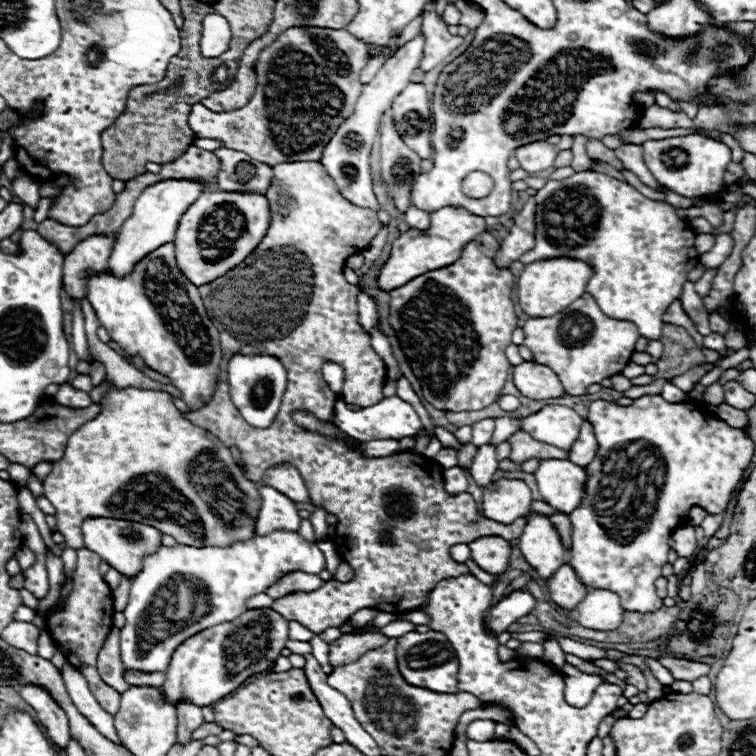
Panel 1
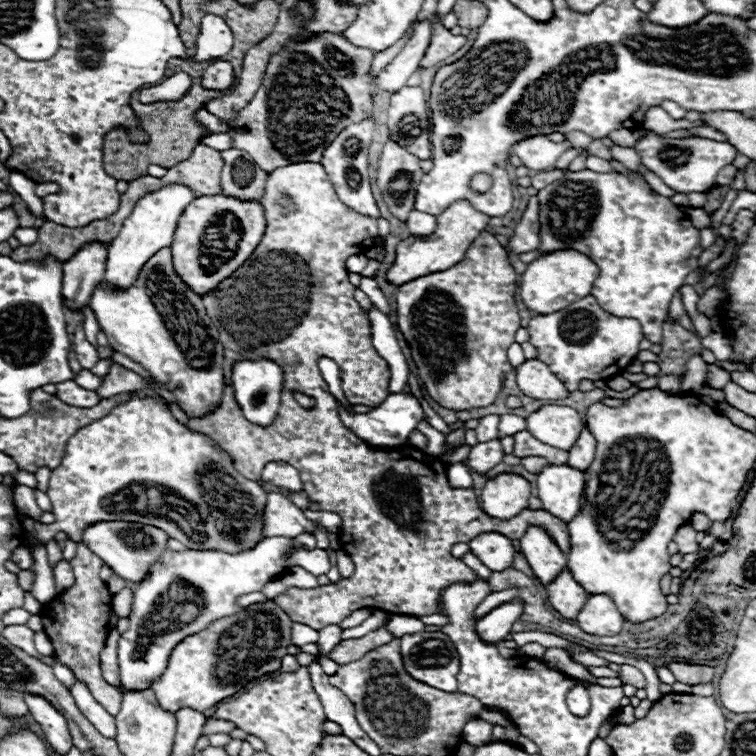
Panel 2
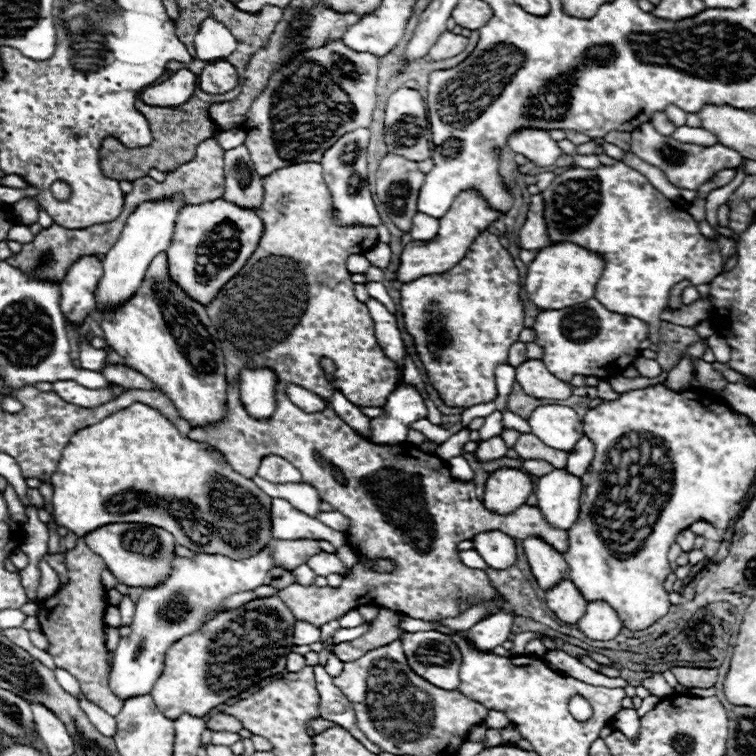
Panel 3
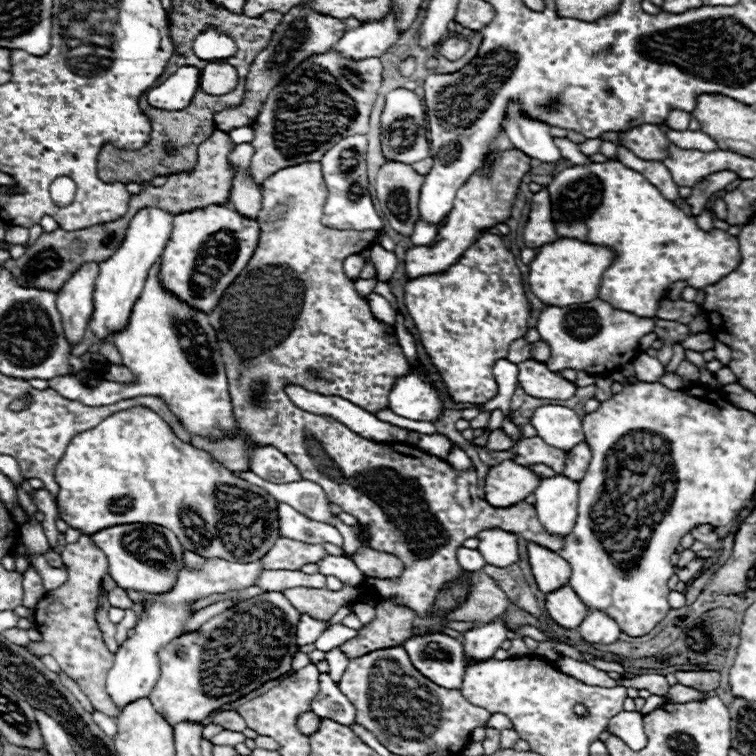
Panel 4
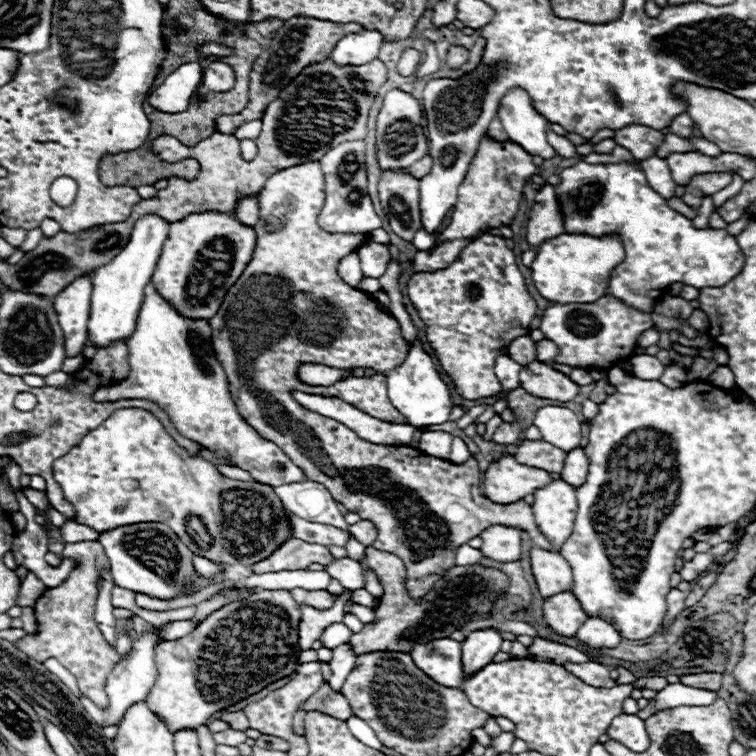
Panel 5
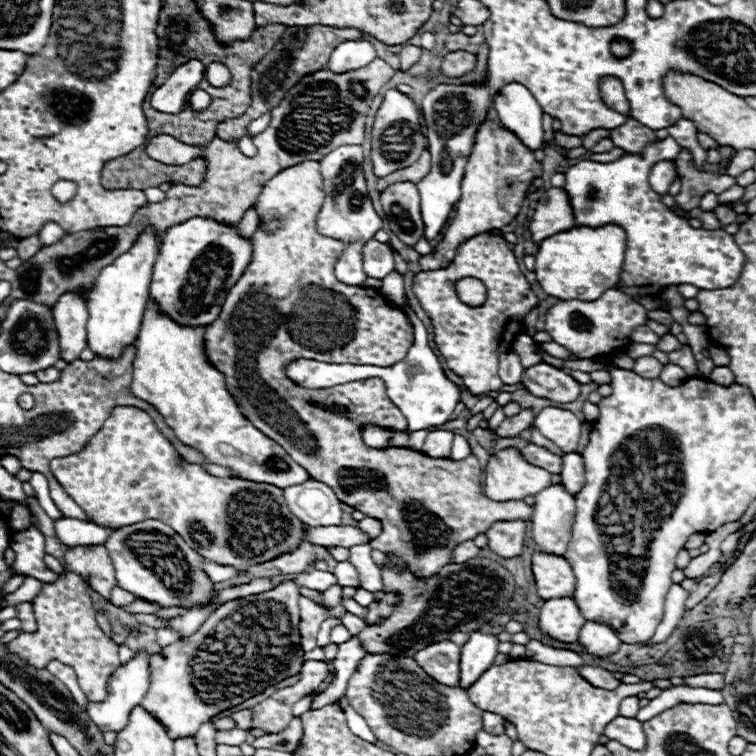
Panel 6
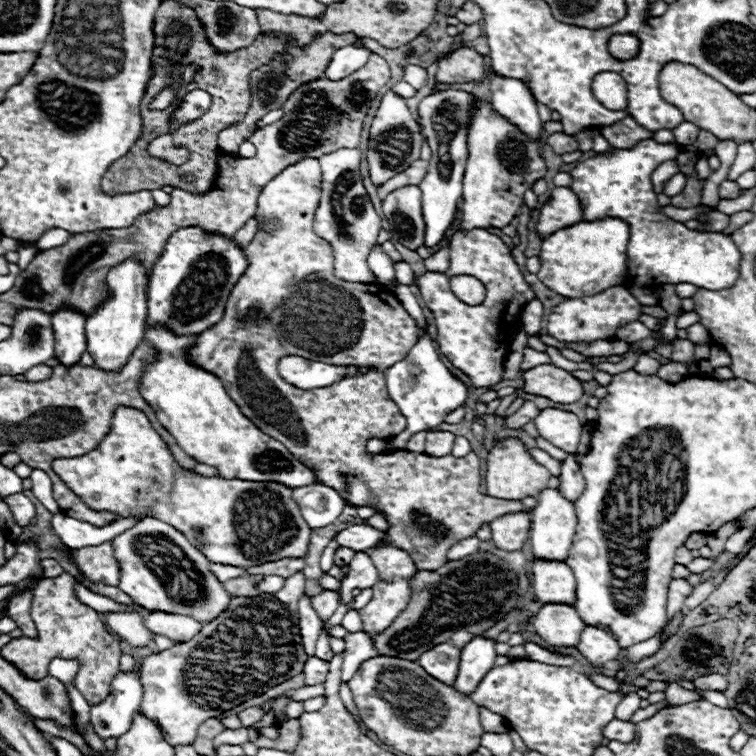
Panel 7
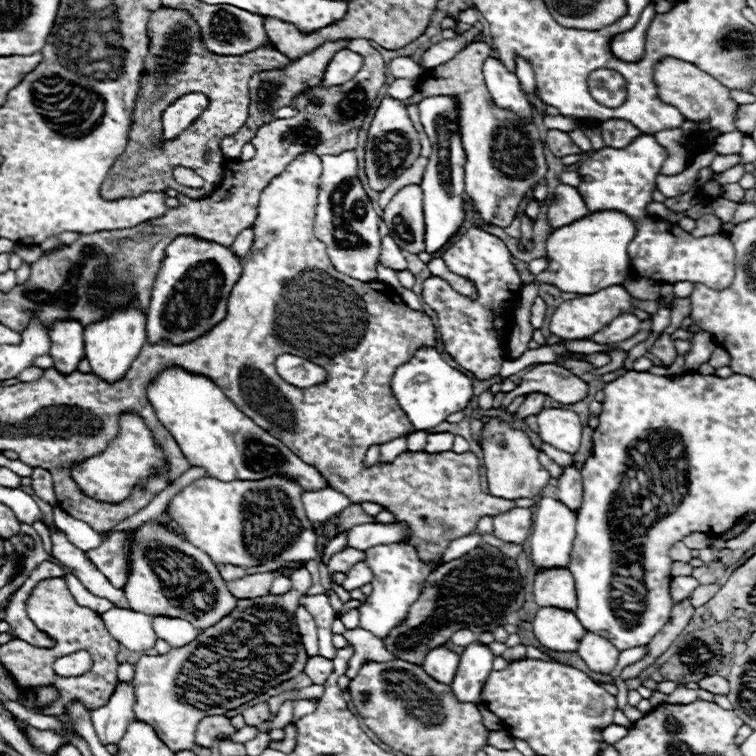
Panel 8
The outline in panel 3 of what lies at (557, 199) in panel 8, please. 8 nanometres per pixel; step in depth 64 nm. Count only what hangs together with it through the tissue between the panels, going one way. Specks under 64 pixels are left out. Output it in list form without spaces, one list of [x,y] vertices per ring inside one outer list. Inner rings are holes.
[[[534,194],[530,200],[530,210],[524,226],[520,228],[520,248],[524,250],[540,250],[550,244],[548,226],[544,222],[544,198]]]

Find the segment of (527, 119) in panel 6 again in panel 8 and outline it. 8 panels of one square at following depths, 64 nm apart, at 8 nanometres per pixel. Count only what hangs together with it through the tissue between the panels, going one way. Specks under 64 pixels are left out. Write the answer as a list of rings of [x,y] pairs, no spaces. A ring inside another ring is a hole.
[[[486,58],[484,60],[484,80],[486,86],[492,94],[492,100],[500,106],[500,108],[508,108],[516,114],[520,114],[522,118],[530,118],[532,110],[530,104],[520,88],[520,82],[516,78],[516,74],[512,74],[500,60],[496,58]]]

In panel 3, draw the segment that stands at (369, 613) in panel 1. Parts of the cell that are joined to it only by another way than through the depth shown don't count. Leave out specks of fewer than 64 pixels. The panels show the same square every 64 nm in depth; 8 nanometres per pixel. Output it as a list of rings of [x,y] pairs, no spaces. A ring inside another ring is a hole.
[[[350,610],[348,614],[344,614],[342,618],[340,618],[340,626],[342,628],[356,628],[356,626],[360,626],[362,624],[362,616],[356,612],[356,610]]]

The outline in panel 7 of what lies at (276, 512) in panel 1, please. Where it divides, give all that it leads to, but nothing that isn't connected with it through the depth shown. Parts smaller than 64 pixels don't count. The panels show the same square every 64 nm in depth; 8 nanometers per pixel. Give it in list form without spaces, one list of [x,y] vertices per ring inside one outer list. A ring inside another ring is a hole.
[[[368,524],[348,526],[346,530],[342,530],[340,534],[334,536],[334,540],[340,546],[352,548],[352,550],[368,550],[368,548],[376,546],[384,538],[386,538],[386,530],[376,530],[376,528],[368,526]]]

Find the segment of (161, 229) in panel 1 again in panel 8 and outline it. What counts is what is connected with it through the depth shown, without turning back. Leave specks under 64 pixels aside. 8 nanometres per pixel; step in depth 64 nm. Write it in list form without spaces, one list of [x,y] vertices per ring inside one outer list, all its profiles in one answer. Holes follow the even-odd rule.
[[[136,306],[120,308],[112,312],[108,318],[104,318],[104,322],[96,322],[92,326],[86,326],[84,330],[84,358],[88,358],[92,372],[106,382],[122,380],[144,344],[146,344],[146,316],[140,314]]]

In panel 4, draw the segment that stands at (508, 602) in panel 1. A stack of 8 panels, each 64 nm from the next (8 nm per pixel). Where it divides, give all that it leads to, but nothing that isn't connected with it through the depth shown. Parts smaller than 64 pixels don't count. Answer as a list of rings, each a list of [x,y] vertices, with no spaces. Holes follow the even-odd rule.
[[[488,622],[488,624],[468,630],[462,636],[466,662],[470,662],[470,660],[482,662],[482,660],[492,658],[494,652],[506,640],[506,632],[508,632],[508,628],[504,622]]]

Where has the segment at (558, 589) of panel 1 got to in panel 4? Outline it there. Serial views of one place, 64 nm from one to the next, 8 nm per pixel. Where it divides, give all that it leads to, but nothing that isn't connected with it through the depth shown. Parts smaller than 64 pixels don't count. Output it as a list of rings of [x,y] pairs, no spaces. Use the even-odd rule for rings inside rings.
[[[562,586],[556,592],[550,592],[546,596],[544,604],[548,616],[562,628],[574,630],[580,626],[580,622],[586,618],[588,608],[582,604],[578,594],[570,586]]]

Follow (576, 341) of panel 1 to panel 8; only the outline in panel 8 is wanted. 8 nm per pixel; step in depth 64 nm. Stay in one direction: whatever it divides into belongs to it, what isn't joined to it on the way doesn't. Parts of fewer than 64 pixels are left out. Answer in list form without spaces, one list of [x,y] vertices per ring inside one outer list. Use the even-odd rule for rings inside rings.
[[[610,286],[606,290],[600,290],[596,294],[588,294],[588,296],[580,296],[574,300],[568,300],[564,304],[558,306],[558,310],[552,314],[550,320],[550,332],[560,336],[562,340],[578,340],[578,338],[590,338],[592,334],[596,334],[598,330],[602,330],[608,322],[612,322],[612,318],[630,312],[632,304],[630,304],[630,294],[622,288],[622,286]]]

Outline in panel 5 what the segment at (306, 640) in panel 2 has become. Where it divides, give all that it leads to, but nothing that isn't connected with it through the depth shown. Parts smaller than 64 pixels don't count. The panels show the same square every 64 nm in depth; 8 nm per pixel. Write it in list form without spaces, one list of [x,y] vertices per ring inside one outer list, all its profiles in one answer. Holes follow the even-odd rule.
[[[344,590],[344,594],[336,600],[336,604],[328,610],[318,610],[312,606],[302,606],[302,620],[298,626],[298,644],[300,648],[312,648],[312,644],[320,638],[326,626],[334,622],[342,622],[344,618],[344,606],[352,598],[352,592]]]

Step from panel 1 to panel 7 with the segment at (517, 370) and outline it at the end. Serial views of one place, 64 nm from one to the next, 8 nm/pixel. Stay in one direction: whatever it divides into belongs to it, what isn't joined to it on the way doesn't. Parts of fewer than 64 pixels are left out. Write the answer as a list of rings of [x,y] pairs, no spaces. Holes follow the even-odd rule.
[[[552,364],[534,366],[532,370],[526,370],[522,390],[534,396],[546,396],[558,404],[578,402],[584,394],[582,382],[578,378]]]

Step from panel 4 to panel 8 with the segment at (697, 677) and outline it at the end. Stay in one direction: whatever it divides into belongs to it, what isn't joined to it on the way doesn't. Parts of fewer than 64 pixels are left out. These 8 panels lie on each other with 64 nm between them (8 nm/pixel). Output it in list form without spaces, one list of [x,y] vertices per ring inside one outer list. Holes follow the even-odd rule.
[[[706,676],[706,678],[702,678],[698,684],[700,684],[702,690],[708,690],[708,692],[712,692],[712,694],[728,694],[728,692],[730,692],[728,680],[722,678],[722,676]]]

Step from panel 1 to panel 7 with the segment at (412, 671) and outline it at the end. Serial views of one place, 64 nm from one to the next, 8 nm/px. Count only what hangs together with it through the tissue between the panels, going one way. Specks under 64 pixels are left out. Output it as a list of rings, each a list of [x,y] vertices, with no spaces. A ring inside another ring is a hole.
[[[444,642],[440,646],[434,646],[426,654],[418,658],[418,664],[436,680],[442,684],[452,686],[458,674],[458,662],[460,662],[460,648],[456,648],[450,642]]]

